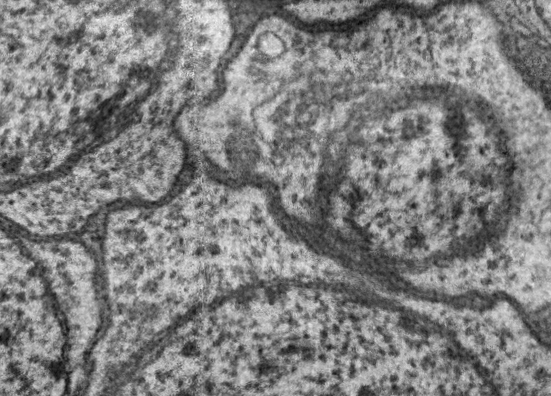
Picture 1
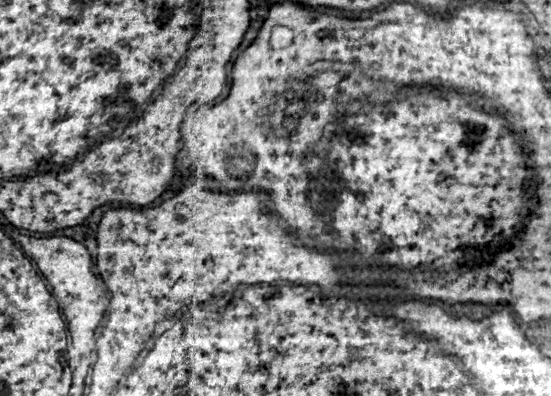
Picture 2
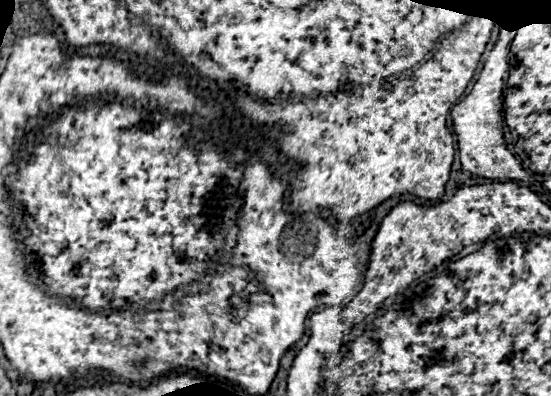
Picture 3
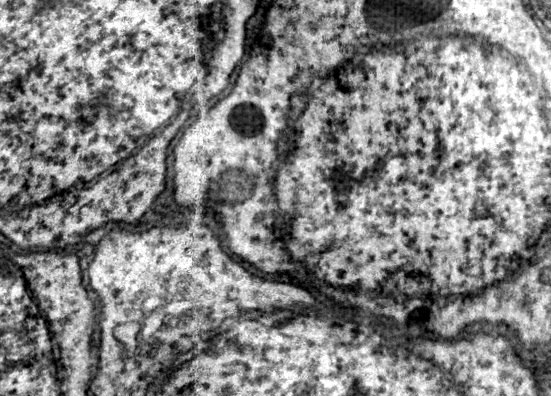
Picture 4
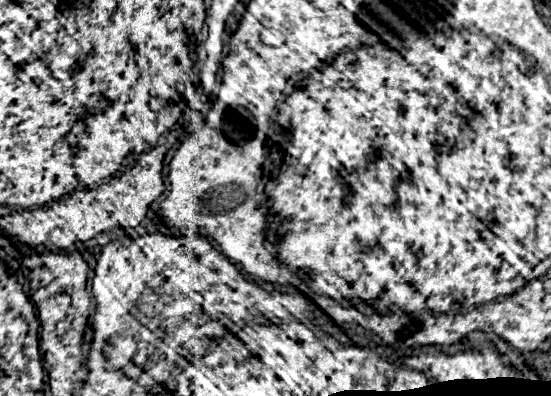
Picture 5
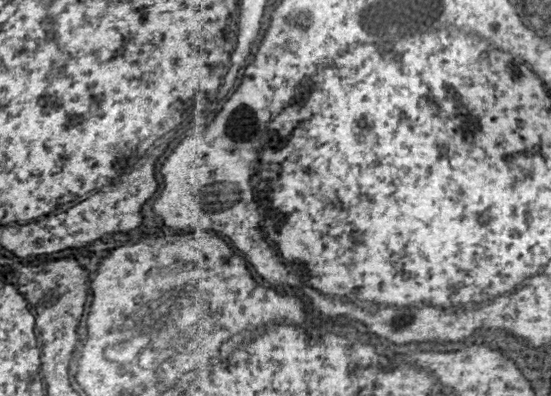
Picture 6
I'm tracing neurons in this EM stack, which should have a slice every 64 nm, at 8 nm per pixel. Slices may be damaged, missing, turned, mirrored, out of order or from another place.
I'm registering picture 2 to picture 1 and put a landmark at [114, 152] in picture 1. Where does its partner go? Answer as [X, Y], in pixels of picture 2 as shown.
[120, 141]

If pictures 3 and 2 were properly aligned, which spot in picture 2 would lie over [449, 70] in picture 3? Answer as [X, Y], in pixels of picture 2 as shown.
[125, 343]

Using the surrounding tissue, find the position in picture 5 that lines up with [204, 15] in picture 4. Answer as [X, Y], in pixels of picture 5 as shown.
[187, 14]

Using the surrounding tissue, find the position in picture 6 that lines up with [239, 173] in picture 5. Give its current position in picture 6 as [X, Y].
[238, 169]

